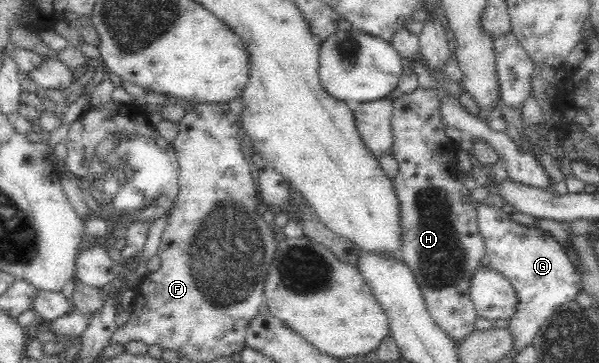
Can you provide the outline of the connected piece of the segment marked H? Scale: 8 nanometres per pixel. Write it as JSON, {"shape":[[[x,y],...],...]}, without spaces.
{"shape":[[[419,86],[414,93],[406,93],[397,98],[398,99],[393,102],[393,115],[391,118],[392,149],[390,149],[390,152],[398,162],[398,174],[393,178],[393,183],[399,201],[399,208],[401,209],[401,240],[403,245],[401,247],[401,259],[412,272],[414,272],[415,280],[418,282],[418,285],[420,285],[422,297],[424,298],[426,308],[428,308],[428,313],[432,321],[434,321],[442,331],[446,332],[448,337],[458,343],[465,335],[476,330],[475,322],[478,317],[476,308],[474,308],[469,294],[471,276],[473,272],[480,267],[480,259],[482,259],[482,255],[485,254],[484,240],[482,240],[482,236],[480,236],[480,232],[478,232],[475,208],[476,201],[472,197],[471,191],[462,183],[460,175],[456,175],[454,165],[452,165],[452,161],[450,161],[450,155],[452,155],[452,153],[450,153],[450,137],[446,136],[447,126],[444,124],[442,118],[441,101],[439,101],[437,91],[435,91],[435,89],[424,89]]]}

